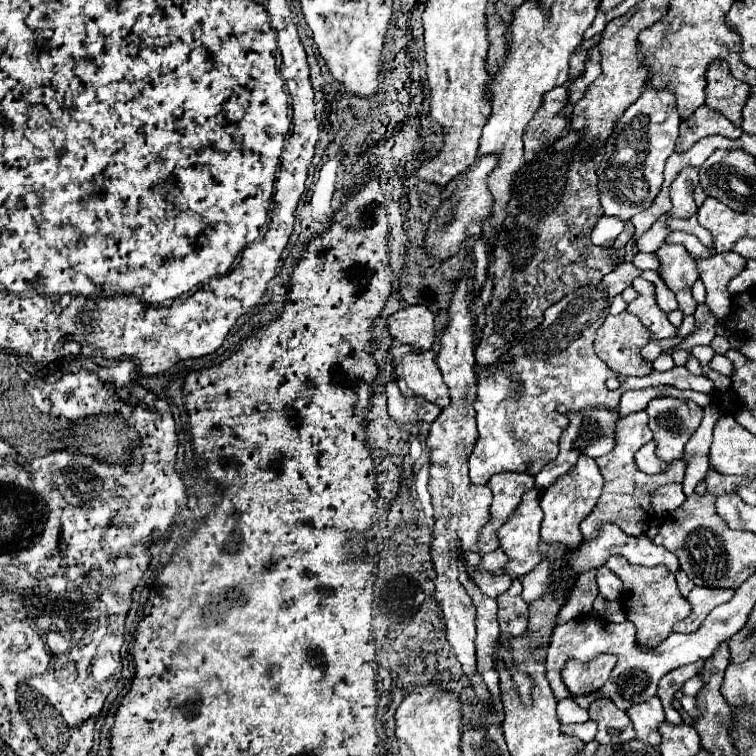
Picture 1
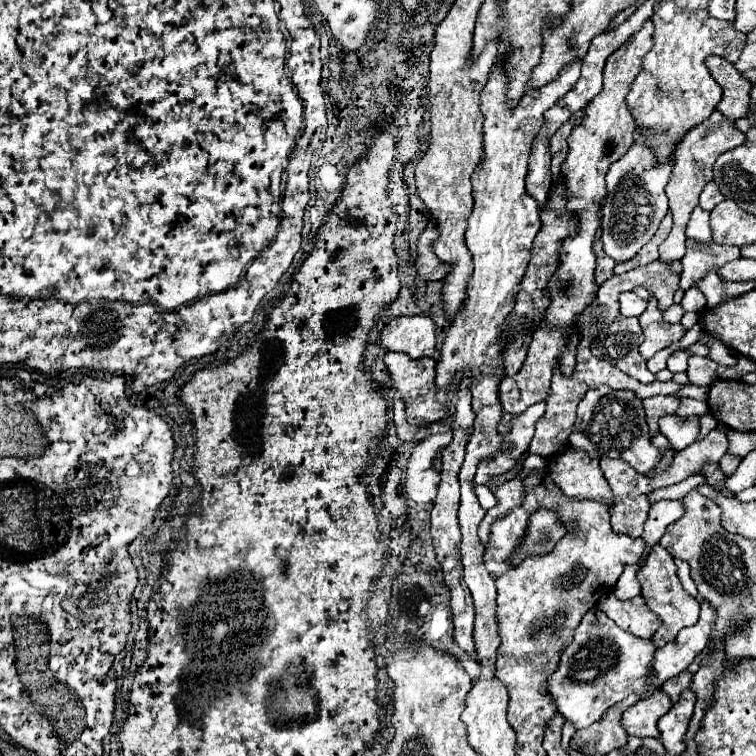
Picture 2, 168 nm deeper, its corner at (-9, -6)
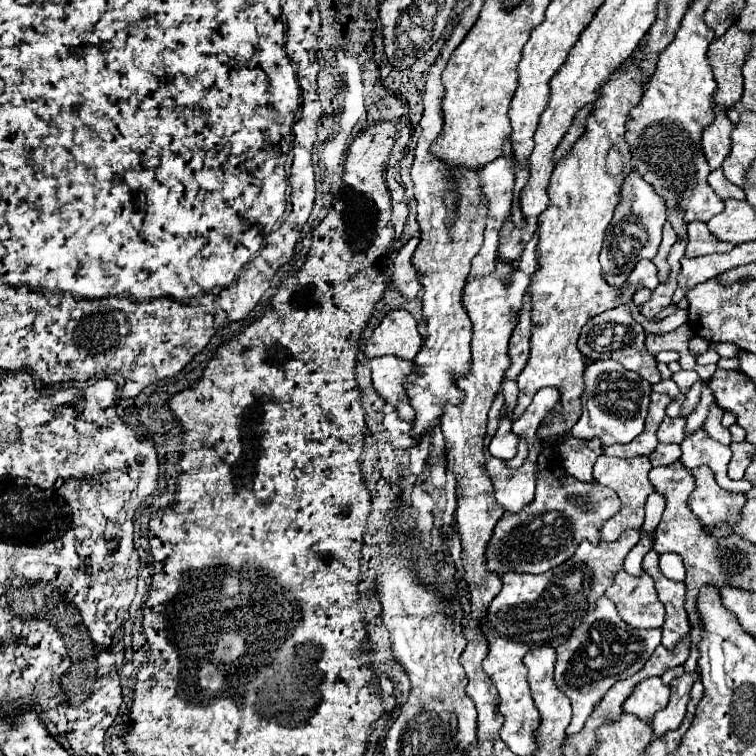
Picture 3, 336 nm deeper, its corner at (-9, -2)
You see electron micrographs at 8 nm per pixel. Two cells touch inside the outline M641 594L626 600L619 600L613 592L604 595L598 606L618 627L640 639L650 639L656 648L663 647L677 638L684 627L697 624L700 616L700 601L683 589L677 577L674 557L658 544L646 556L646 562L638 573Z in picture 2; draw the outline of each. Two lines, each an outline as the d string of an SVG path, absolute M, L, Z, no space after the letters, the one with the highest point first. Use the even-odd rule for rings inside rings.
M658 544L651 549L646 556L646 562L638 573L638 581L641 587L641 596L645 598L649 609L659 615L662 624L653 634L652 641L655 642L656 648L663 647L677 638L677 634L684 627L692 627L697 624L700 616L700 601L683 589L681 582L677 577L677 567L675 566L674 557L667 554L667 551Z
M609 592L600 599L598 606L618 627L640 639L653 638L662 624L659 615L649 609L641 594L619 600L613 592Z

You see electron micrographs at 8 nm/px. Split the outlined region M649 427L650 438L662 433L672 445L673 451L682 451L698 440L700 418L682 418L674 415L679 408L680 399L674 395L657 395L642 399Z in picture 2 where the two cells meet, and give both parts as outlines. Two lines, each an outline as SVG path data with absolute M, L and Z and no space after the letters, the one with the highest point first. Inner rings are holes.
M657 395L642 399L642 402L650 438L652 438L660 433L658 425L659 419L665 415L674 414L679 408L680 399L674 395Z
M665 415L659 419L659 430L669 443L673 451L682 451L698 440L700 418L691 416L682 418L677 415Z

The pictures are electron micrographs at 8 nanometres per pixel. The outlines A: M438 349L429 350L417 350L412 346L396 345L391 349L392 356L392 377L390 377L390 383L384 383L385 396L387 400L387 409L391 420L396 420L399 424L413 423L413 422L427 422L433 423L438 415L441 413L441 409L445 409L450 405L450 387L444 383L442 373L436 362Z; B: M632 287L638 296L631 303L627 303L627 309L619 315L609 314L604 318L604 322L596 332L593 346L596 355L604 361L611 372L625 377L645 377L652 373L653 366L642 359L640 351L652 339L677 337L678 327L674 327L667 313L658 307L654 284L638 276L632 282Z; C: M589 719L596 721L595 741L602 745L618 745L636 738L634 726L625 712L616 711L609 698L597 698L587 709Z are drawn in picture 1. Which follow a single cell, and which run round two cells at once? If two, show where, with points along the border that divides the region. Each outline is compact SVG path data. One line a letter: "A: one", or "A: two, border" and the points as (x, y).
A: two, border (392, 376), (396, 379), (398, 388), (402, 393), (424, 396), (441, 408)
B: two, border (624, 310), (633, 314), (649, 330), (652, 338)
C: one

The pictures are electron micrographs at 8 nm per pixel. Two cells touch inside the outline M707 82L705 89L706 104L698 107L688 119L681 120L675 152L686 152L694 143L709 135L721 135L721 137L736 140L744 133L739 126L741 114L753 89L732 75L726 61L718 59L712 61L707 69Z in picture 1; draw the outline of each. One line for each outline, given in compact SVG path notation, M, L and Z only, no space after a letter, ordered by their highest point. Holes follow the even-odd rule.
M716 59L707 69L705 102L709 109L722 113L735 124L741 123L741 114L753 89L736 79L726 61Z
M701 105L691 117L681 120L675 152L686 152L694 143L709 135L736 140L742 133L744 131L739 124L726 119L722 113L709 109L707 105Z

